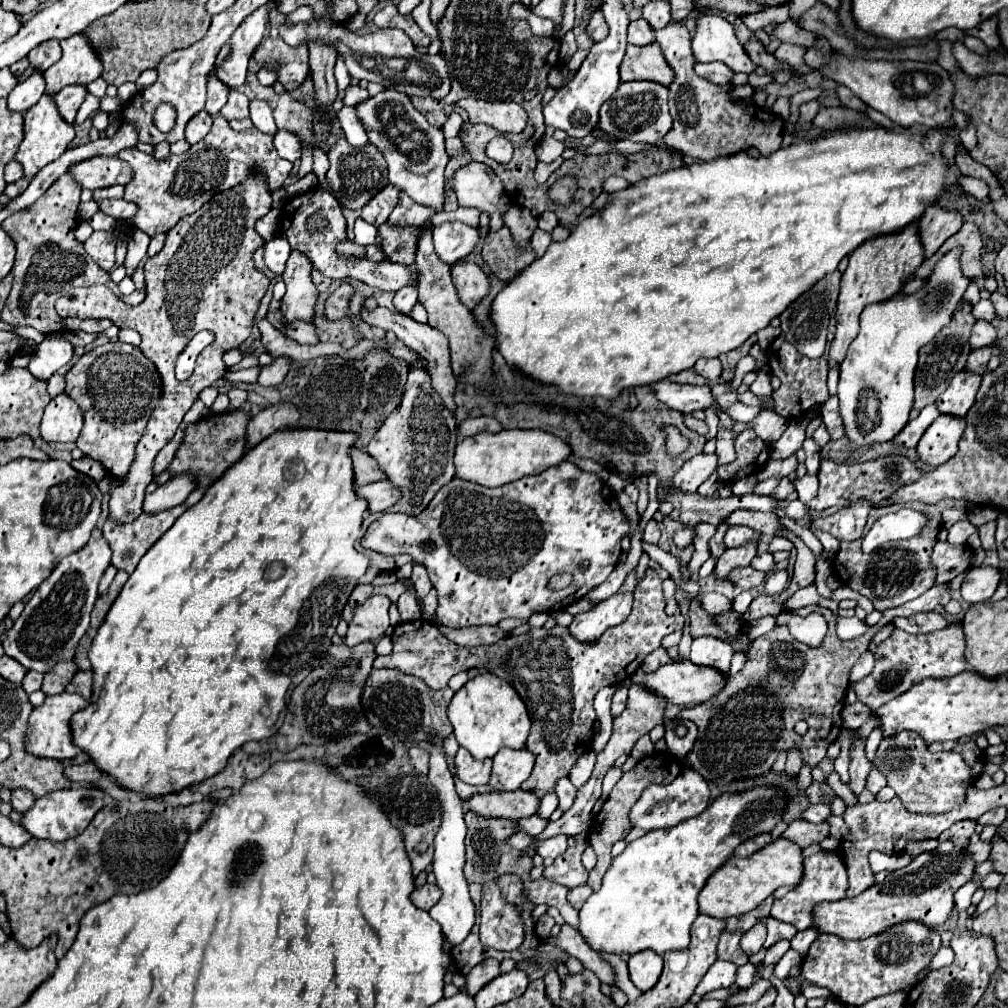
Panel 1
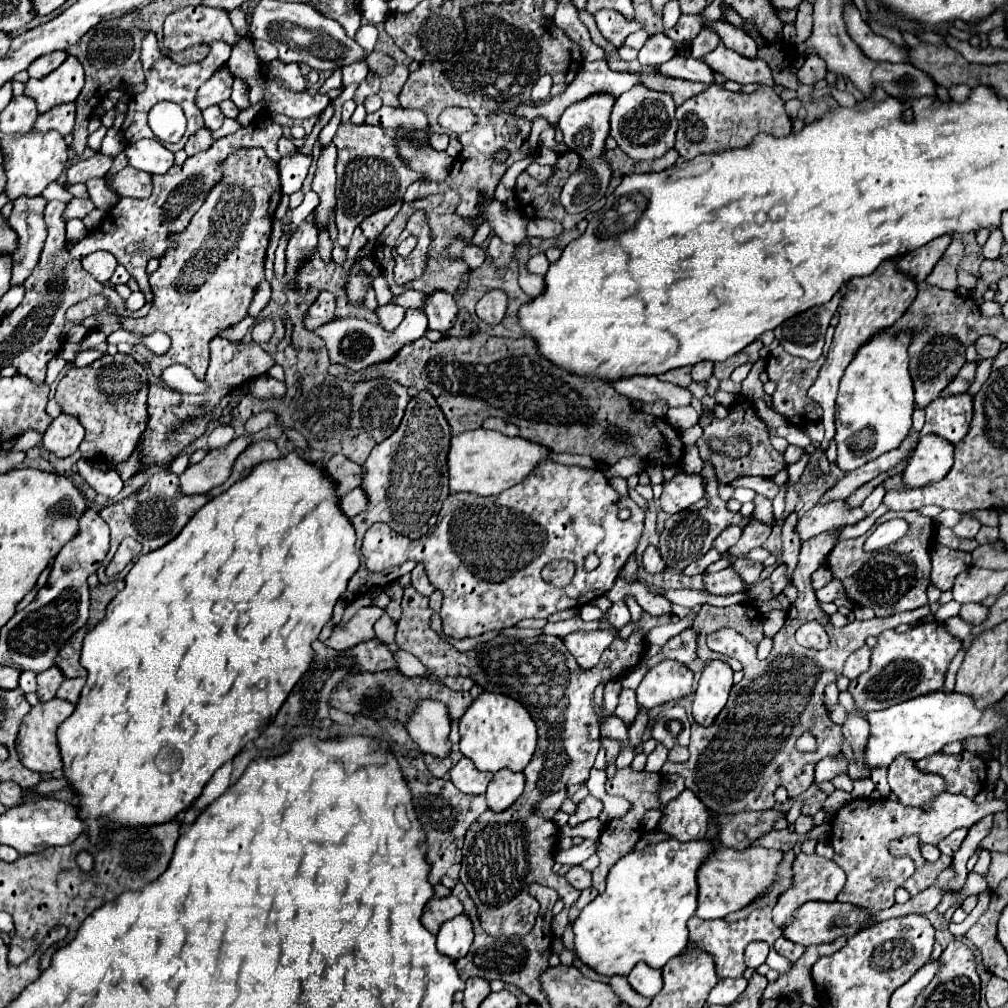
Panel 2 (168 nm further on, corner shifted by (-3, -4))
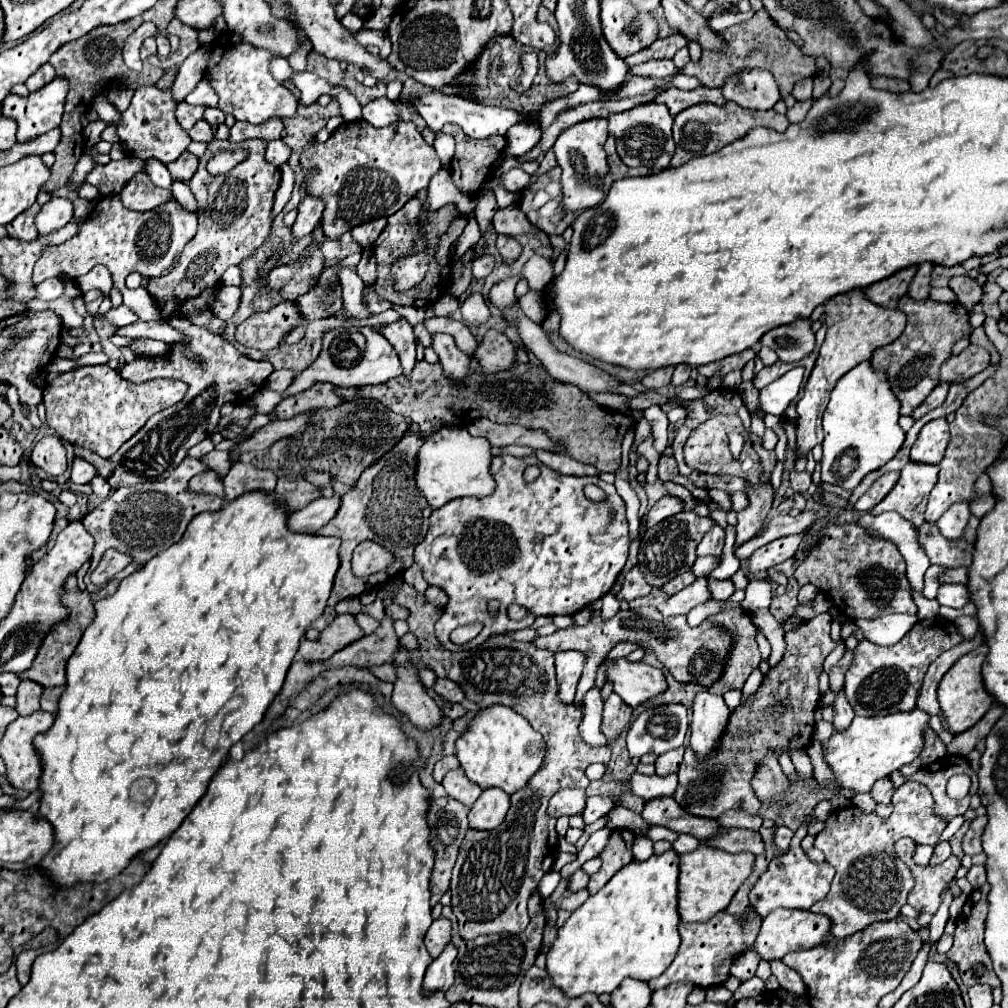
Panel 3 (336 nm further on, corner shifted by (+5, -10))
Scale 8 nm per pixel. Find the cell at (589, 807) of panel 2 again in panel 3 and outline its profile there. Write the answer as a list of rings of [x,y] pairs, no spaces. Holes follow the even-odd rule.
[[[592,796],[586,800],[586,806],[582,810],[582,818],[586,824],[596,822],[598,818],[602,818],[610,808],[614,808],[614,798],[610,796]]]

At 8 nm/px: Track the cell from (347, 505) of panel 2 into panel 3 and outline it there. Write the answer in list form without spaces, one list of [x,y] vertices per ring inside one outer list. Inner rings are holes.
[[[334,494],[330,498],[318,498],[316,502],[308,504],[300,512],[290,514],[288,528],[294,532],[318,532],[322,530],[336,514],[340,508],[340,496]]]

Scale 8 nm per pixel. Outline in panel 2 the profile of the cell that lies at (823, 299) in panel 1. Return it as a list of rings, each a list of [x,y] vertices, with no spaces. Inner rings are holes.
[[[836,294],[828,304],[814,306],[786,320],[782,326],[774,328],[774,336],[780,342],[780,346],[792,356],[800,356],[806,360],[820,358],[824,346],[824,334],[830,324],[830,318],[838,308],[838,302],[840,294]]]

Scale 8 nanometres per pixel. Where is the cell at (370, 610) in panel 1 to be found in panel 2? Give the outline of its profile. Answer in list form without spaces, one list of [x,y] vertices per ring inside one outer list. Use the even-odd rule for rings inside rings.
[[[368,606],[360,608],[342,628],[334,628],[332,636],[324,642],[334,650],[348,650],[360,642],[372,640],[374,638],[374,622],[384,614],[382,608],[378,606]]]

